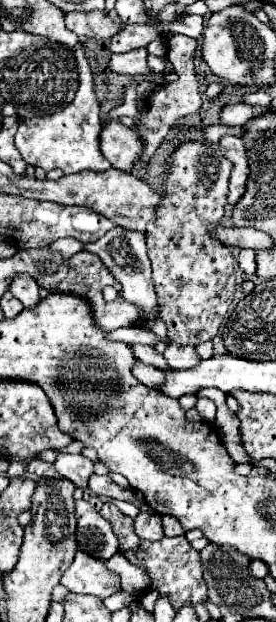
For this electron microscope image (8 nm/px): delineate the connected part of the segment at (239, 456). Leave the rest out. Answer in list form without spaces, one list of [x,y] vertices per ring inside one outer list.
[[[205,388],[201,389],[197,393],[197,396],[199,398],[210,398],[217,406],[214,426],[216,426],[216,430],[218,430],[218,434],[220,434],[220,438],[222,438],[226,450],[232,454],[232,460],[234,460],[236,464],[250,462],[248,454],[246,454],[244,448],[240,446],[240,444],[242,444],[242,442],[240,442],[240,432],[238,432],[240,420],[236,418],[236,414],[232,414],[232,412],[228,410],[225,393],[217,388]]]

